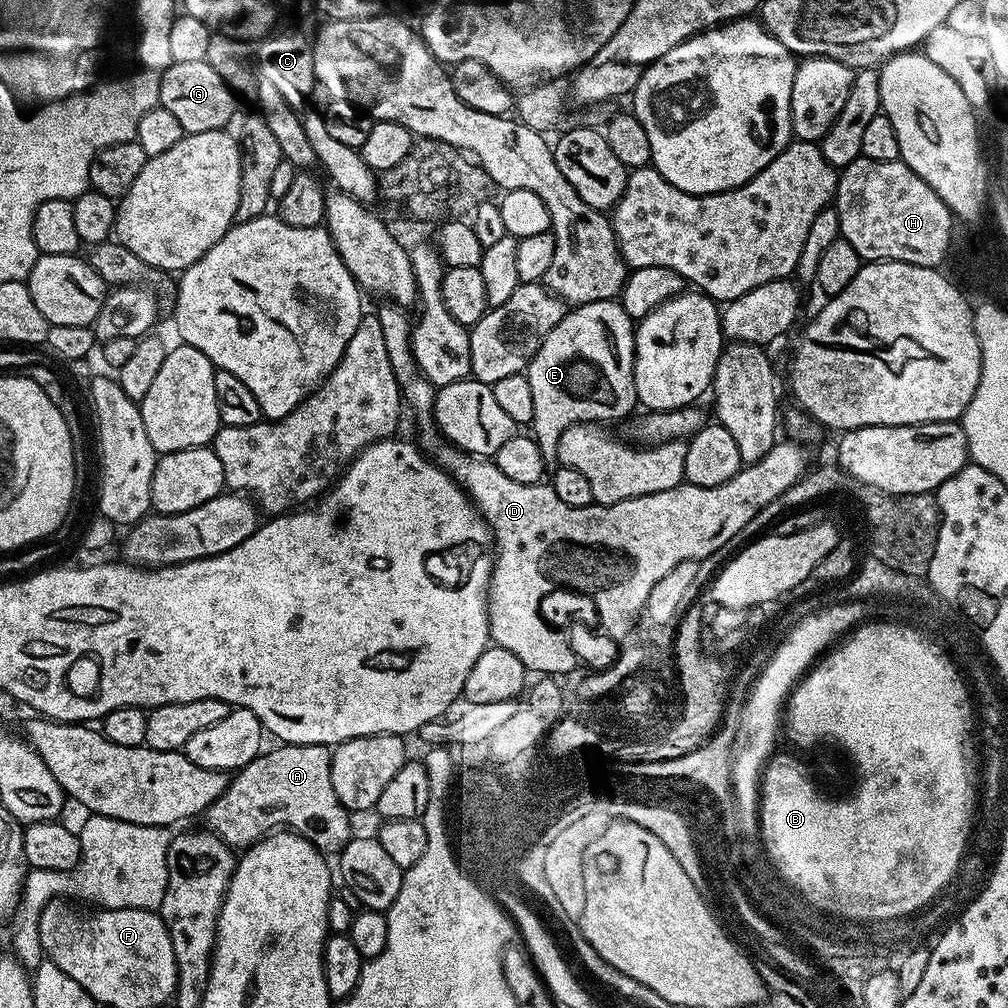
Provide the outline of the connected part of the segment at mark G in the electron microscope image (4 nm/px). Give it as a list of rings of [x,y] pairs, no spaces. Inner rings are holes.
[[[207,60],[202,62],[178,62],[169,64],[162,74],[160,83],[159,107],[170,110],[174,118],[182,126],[182,130],[189,132],[205,132],[206,130],[227,129],[232,115],[236,112],[236,100],[231,88],[222,82],[218,70],[210,66]]]

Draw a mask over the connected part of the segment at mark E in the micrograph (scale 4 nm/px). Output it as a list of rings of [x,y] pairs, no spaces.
[[[599,300],[565,311],[562,322],[558,322],[558,326],[554,326],[554,330],[550,330],[541,339],[540,348],[526,369],[530,390],[534,393],[534,418],[530,428],[540,447],[545,450],[555,449],[562,430],[572,424],[623,421],[631,417],[634,412],[632,407],[637,407],[638,404],[634,386],[635,361],[634,322],[616,300]]]

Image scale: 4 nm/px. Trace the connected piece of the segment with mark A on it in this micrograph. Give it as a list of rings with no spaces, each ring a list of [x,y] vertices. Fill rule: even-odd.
[[[286,743],[276,747],[280,748],[261,751],[231,777],[227,790],[212,803],[211,831],[229,848],[247,850],[273,830],[287,826],[297,834],[316,832],[314,843],[321,853],[343,852],[354,829],[348,821],[348,809],[342,806],[338,794],[334,794],[334,782],[330,778],[332,748],[327,744]]]

